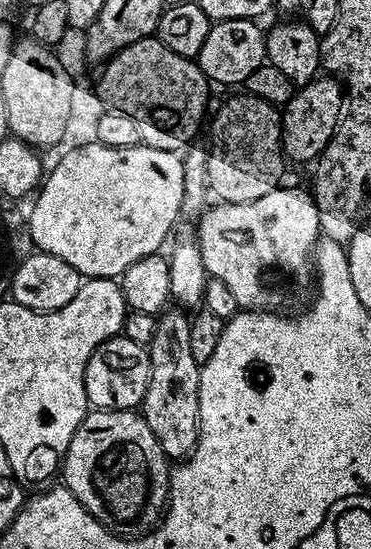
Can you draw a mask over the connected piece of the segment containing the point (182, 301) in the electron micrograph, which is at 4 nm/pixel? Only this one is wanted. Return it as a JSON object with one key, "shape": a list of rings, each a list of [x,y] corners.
{"shape":[[[190,146],[183,155],[185,172],[183,173],[183,205],[181,206],[180,218],[182,220],[186,219],[189,223],[181,221],[176,224],[175,234],[171,239],[173,252],[168,252],[167,255],[169,268],[171,269],[171,289],[169,293],[172,302],[182,309],[197,309],[202,306],[205,297],[205,280],[207,278],[205,266],[203,265],[203,253],[199,253],[197,232],[194,224],[196,224],[211,203],[209,178],[207,177],[207,157],[209,152],[204,146],[197,146]]]}

